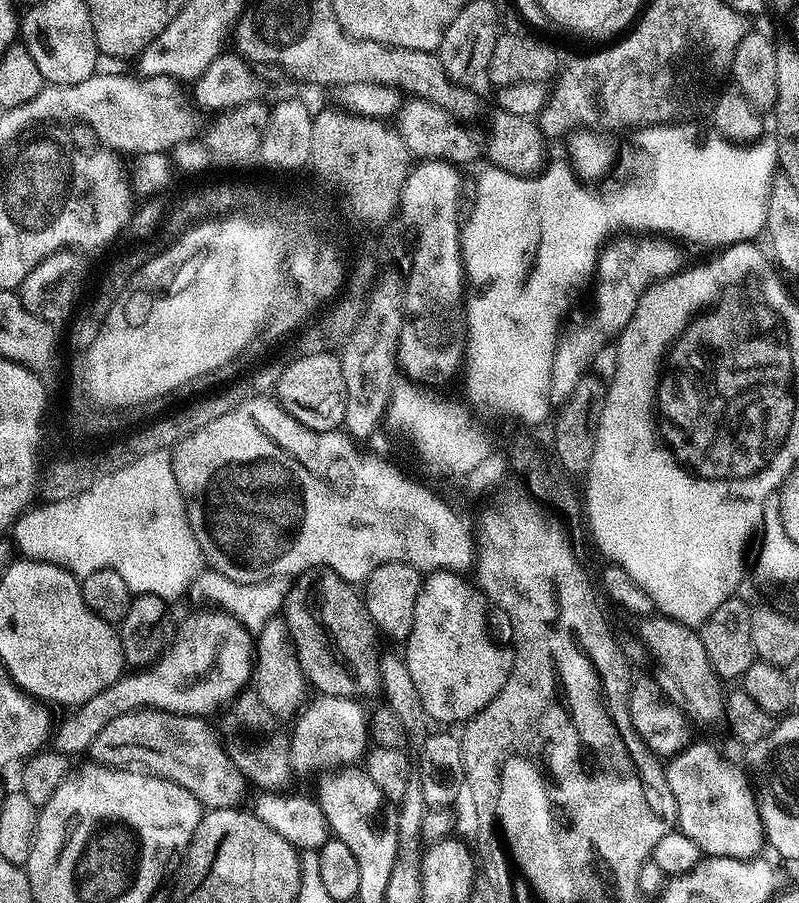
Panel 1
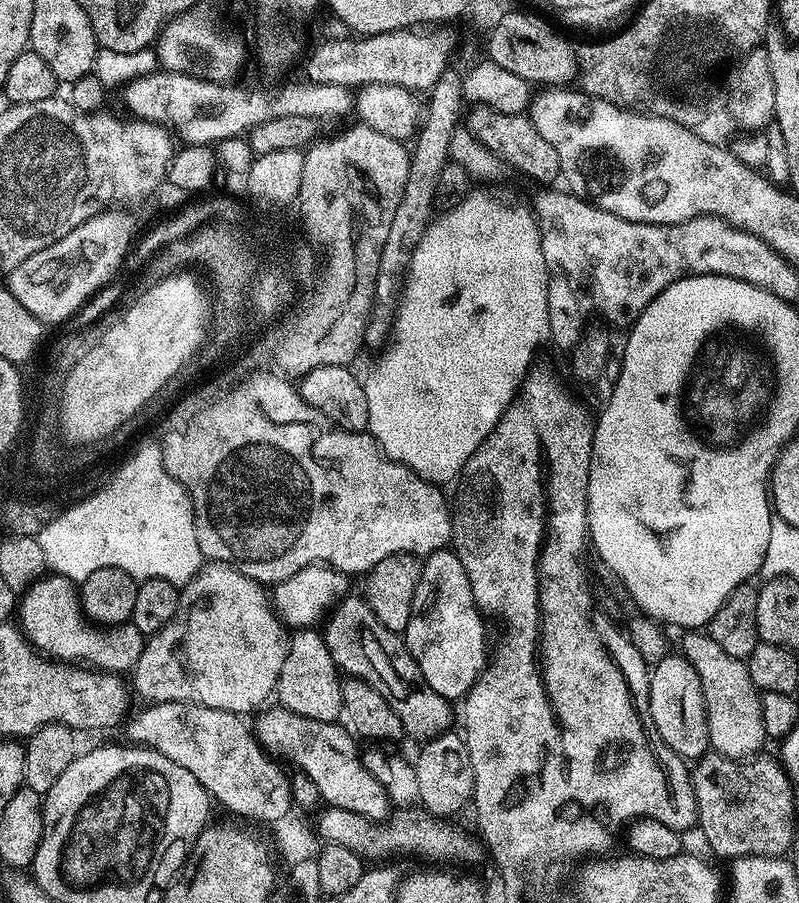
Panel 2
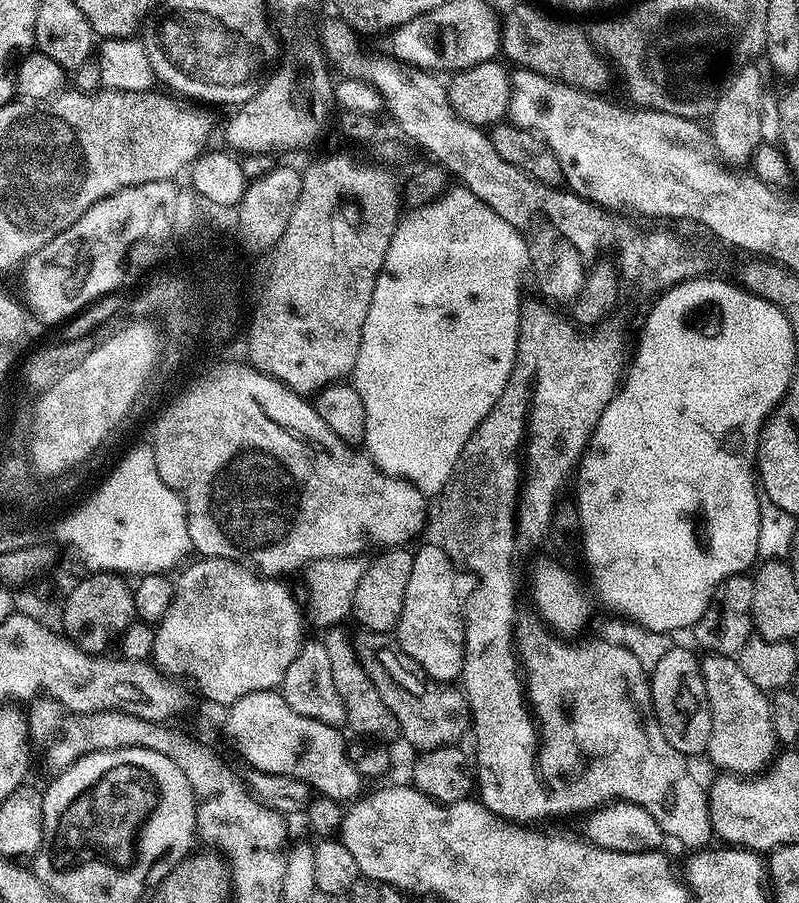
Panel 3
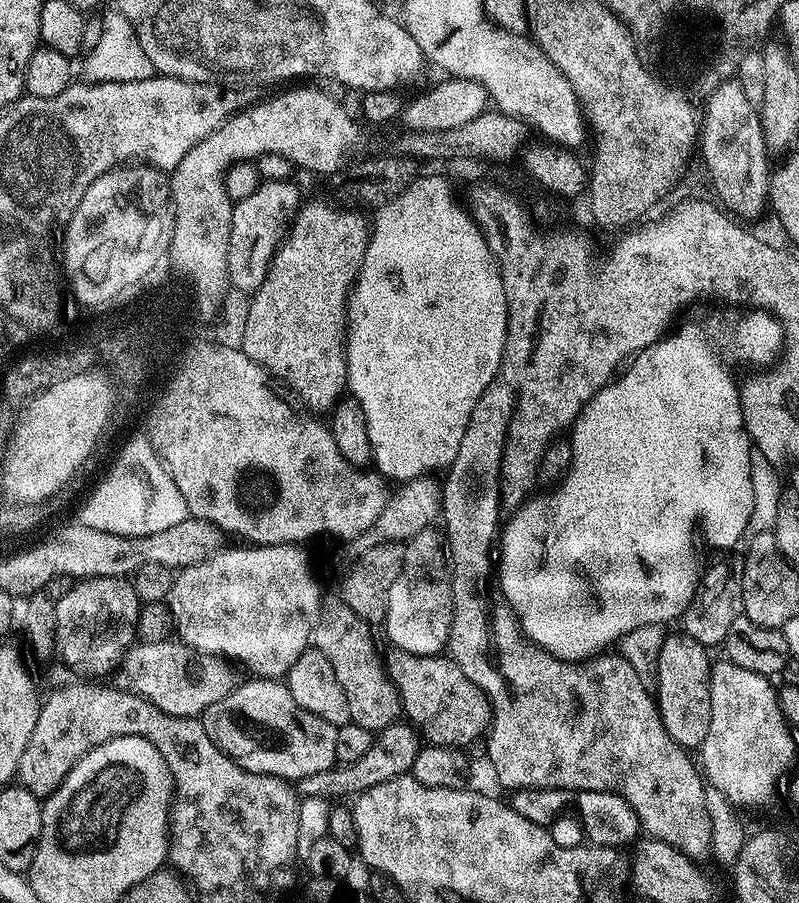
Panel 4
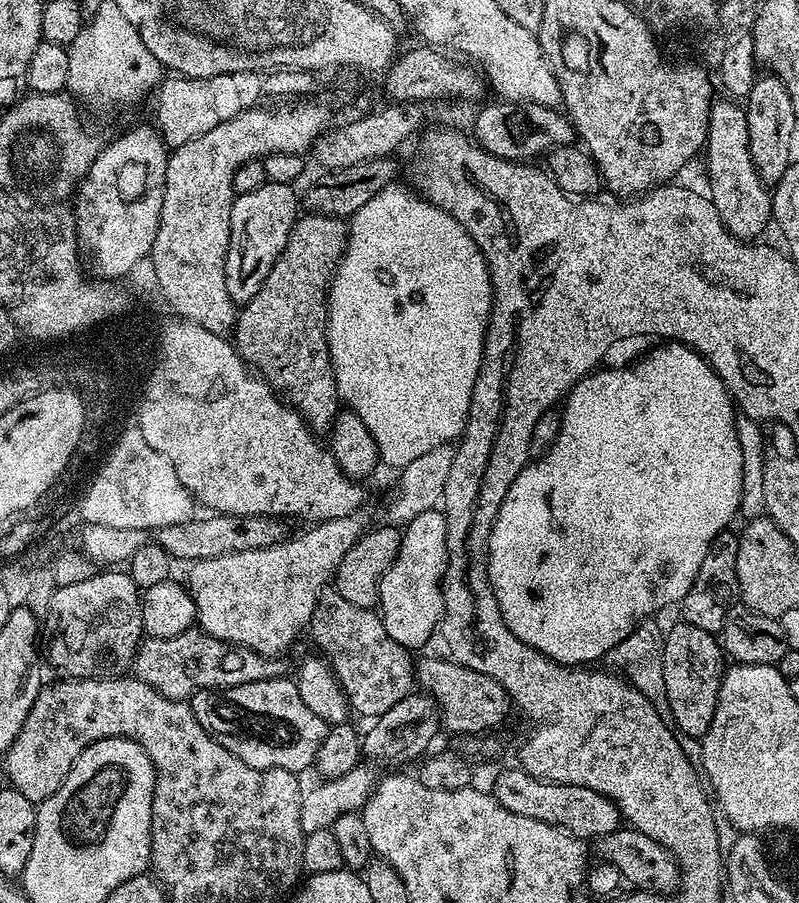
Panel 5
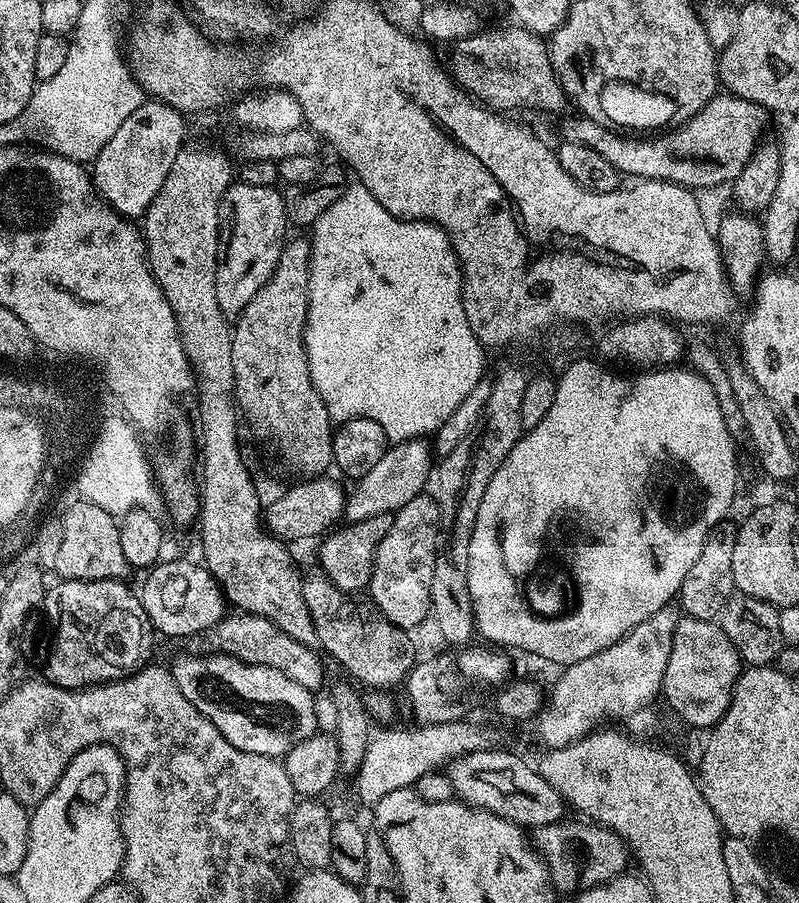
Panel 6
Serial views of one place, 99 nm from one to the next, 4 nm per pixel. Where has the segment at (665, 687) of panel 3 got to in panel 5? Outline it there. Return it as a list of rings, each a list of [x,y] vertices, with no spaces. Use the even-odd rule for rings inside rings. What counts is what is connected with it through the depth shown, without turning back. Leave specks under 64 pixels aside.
[[[677,622],[672,629],[667,629],[664,638],[666,698],[670,698],[671,723],[683,735],[702,738],[707,734],[714,718],[725,671],[726,653],[721,641],[713,633],[698,630],[698,626],[683,622]]]

